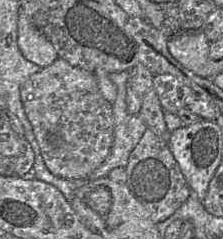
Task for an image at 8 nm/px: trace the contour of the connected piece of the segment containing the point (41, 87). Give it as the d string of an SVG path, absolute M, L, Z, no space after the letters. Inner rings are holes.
M57 58L20 85L20 97L44 163L52 174L82 179L104 162L114 140L114 120L111 103L102 96L93 73Z

